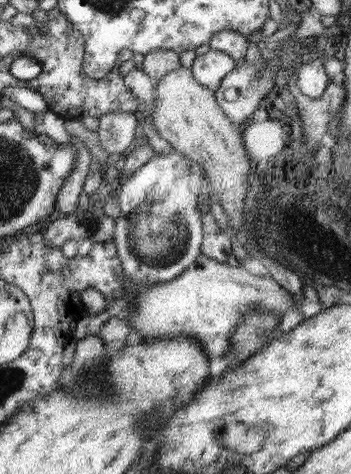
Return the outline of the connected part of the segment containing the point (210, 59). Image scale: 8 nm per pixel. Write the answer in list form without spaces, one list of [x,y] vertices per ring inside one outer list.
[[[210,49],[208,52],[198,55],[192,66],[194,80],[204,88],[216,92],[225,76],[228,76],[236,68],[236,60],[223,52]]]

